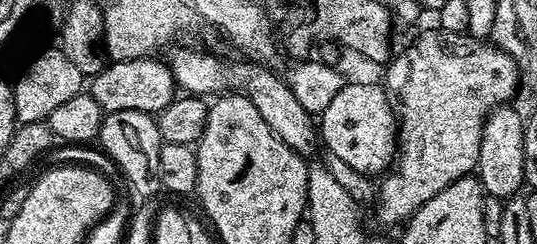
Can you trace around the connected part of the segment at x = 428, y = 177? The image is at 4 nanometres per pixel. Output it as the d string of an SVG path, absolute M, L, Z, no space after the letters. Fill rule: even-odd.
M437 27L431 29L431 33L420 34L418 41L412 42L403 53L395 52L384 69L384 72L386 72L384 92L398 122L398 143L396 146L396 165L398 161L398 173L387 172L385 176L381 178L381 180L383 179L382 186L379 184L376 189L378 217L386 225L394 225L397 221L399 221L399 223L405 222L420 208L420 206L424 203L428 203L428 199L432 199L432 195L440 195L440 191L444 191L444 187L448 187L448 183L456 183L456 179L469 177L477 170L478 156L480 155L480 135L484 131L486 116L488 116L491 111L498 108L498 106L513 102L515 100L513 98L514 92L520 89L520 70L517 63L513 61L505 51L498 48L497 45L487 43L485 40L467 35L466 33L445 33L442 29Z

